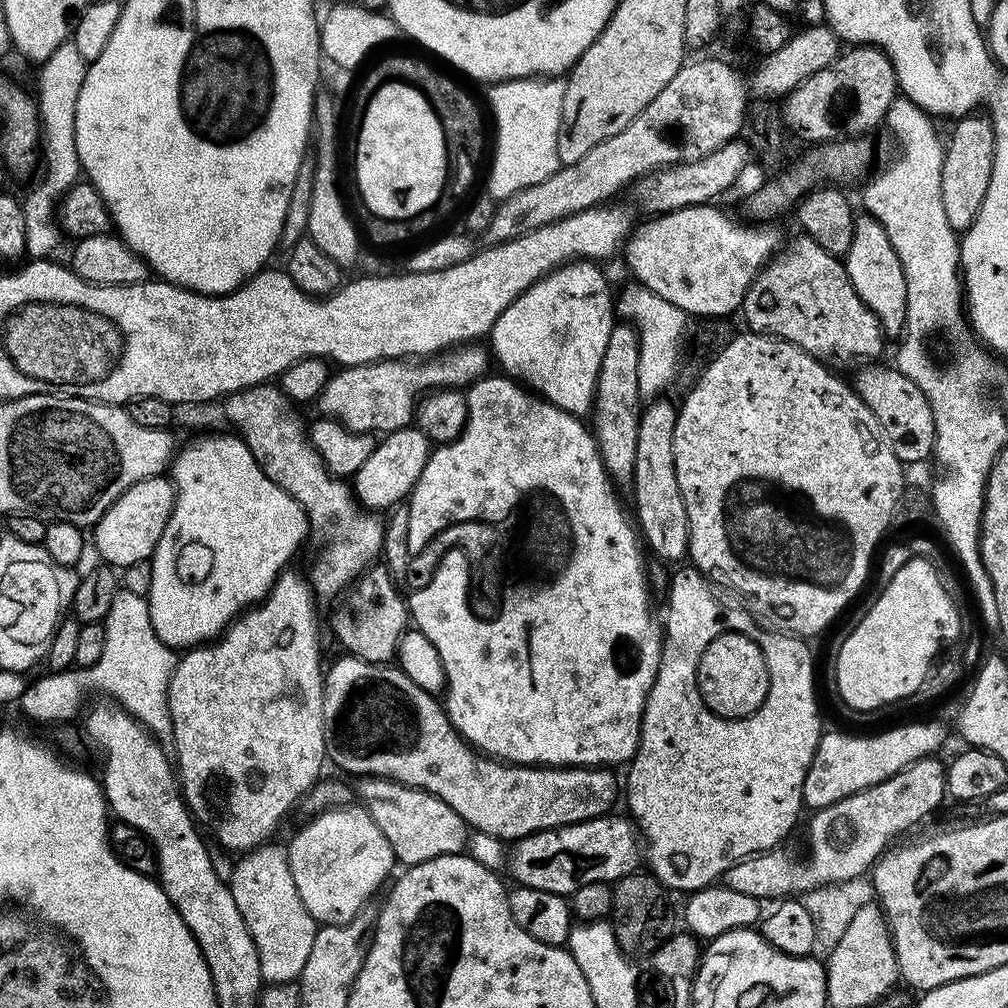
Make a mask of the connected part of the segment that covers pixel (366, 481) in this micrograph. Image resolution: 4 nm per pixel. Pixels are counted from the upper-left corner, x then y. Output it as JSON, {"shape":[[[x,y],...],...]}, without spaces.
{"shape":[[[415,426],[399,428],[397,432],[389,432],[377,443],[374,454],[366,458],[366,466],[356,471],[354,477],[354,495],[361,505],[368,510],[391,510],[401,502],[407,501],[412,494],[412,488],[418,482],[422,470],[430,455],[430,441],[424,432]]]}

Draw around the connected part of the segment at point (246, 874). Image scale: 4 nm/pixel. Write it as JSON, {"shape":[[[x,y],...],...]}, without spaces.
{"shape":[[[269,842],[261,847],[253,848],[251,852],[243,853],[237,860],[240,861],[237,862],[236,869],[232,872],[232,880],[230,876],[230,887],[234,894],[234,902],[238,902],[238,914],[242,914],[242,918],[250,930],[250,938],[254,938],[254,946],[258,950],[261,981],[263,981],[265,985],[290,984],[299,981],[300,975],[302,974],[302,966],[306,966],[306,958],[310,958],[310,950],[314,947],[314,938],[316,937],[318,922],[308,913],[306,906],[302,906],[302,898],[298,898],[298,886],[294,886],[294,874],[290,874],[290,862],[288,861],[287,855],[282,854],[282,848],[279,848],[276,842]]]}

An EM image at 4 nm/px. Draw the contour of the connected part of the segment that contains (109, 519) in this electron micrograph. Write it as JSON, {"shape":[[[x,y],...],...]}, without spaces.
{"shape":[[[167,475],[151,476],[148,480],[139,480],[130,486],[94,525],[99,559],[117,570],[140,564],[143,560],[145,563],[156,549],[158,538],[162,538],[162,530],[166,530],[166,522],[175,504],[176,490]]]}

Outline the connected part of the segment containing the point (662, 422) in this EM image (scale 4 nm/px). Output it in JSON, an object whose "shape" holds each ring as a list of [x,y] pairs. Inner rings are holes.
{"shape":[[[664,398],[643,409],[638,426],[638,450],[630,487],[636,491],[634,520],[647,547],[662,560],[680,560],[688,556],[688,508],[678,490],[678,474],[674,466],[674,426],[677,405],[667,404]]]}

